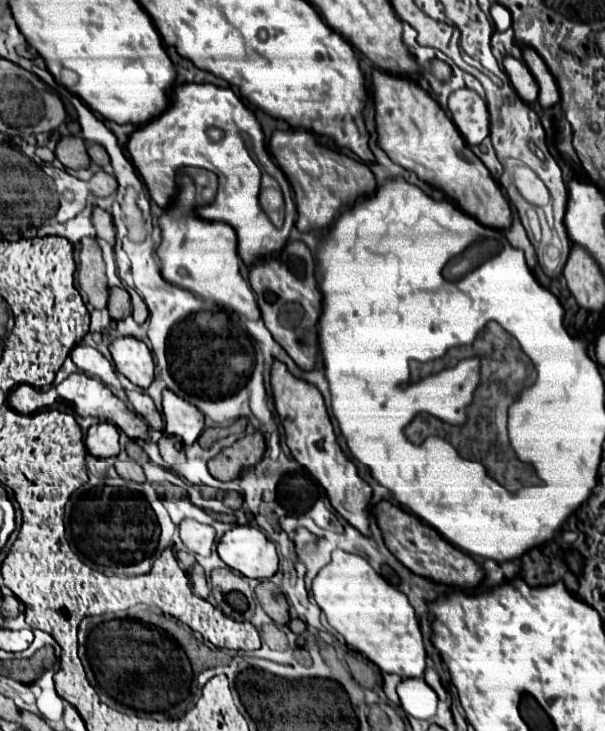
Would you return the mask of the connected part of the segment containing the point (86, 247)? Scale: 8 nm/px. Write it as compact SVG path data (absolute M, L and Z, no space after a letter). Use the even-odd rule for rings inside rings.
M84 238L80 242L80 264L78 264L78 284L86 292L88 302L94 308L106 308L108 302L108 280L104 272L102 252L96 240Z

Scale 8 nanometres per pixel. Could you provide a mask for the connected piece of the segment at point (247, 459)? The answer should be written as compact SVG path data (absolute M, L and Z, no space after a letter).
M260 432L244 434L232 446L224 448L218 456L208 460L208 470L218 480L234 480L240 476L242 468L254 466L260 462L266 450L266 440Z

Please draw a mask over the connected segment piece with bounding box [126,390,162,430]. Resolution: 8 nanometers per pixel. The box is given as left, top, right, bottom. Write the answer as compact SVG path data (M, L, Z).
M126 390L126 396L130 400L130 404L134 406L134 410L148 422L150 428L154 430L162 430L162 416L156 410L152 398L140 390Z

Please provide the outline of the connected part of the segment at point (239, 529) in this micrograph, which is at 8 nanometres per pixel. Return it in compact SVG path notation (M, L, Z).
M236 524L218 542L218 556L248 578L270 578L278 570L278 552L258 528Z

